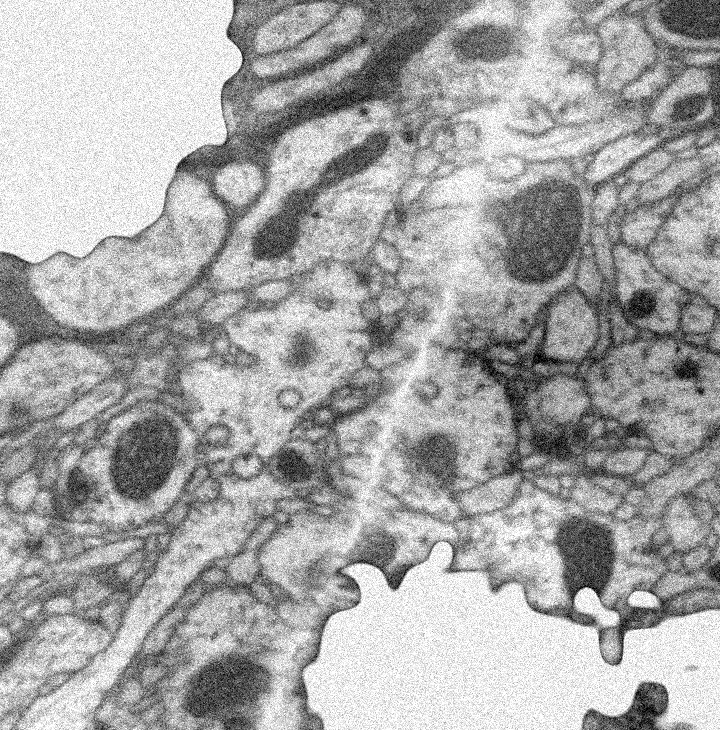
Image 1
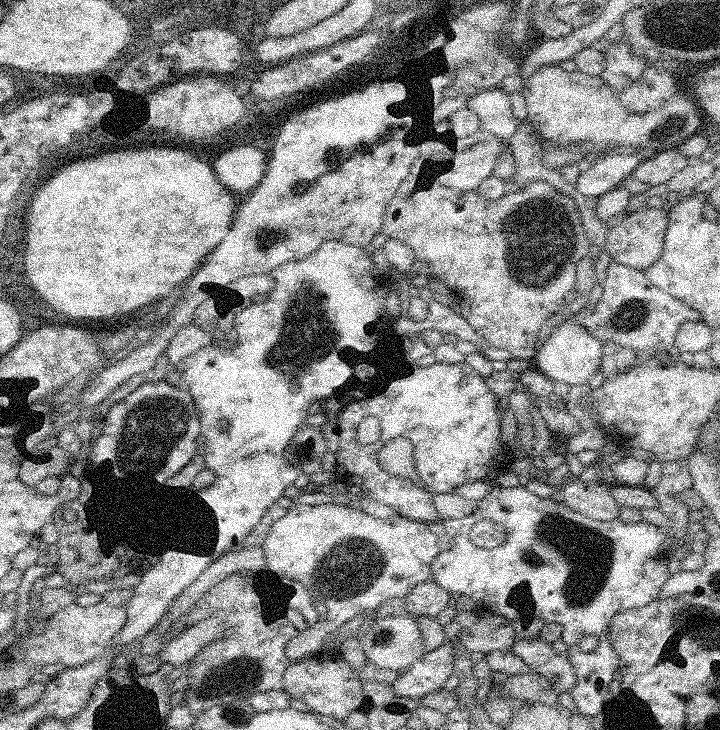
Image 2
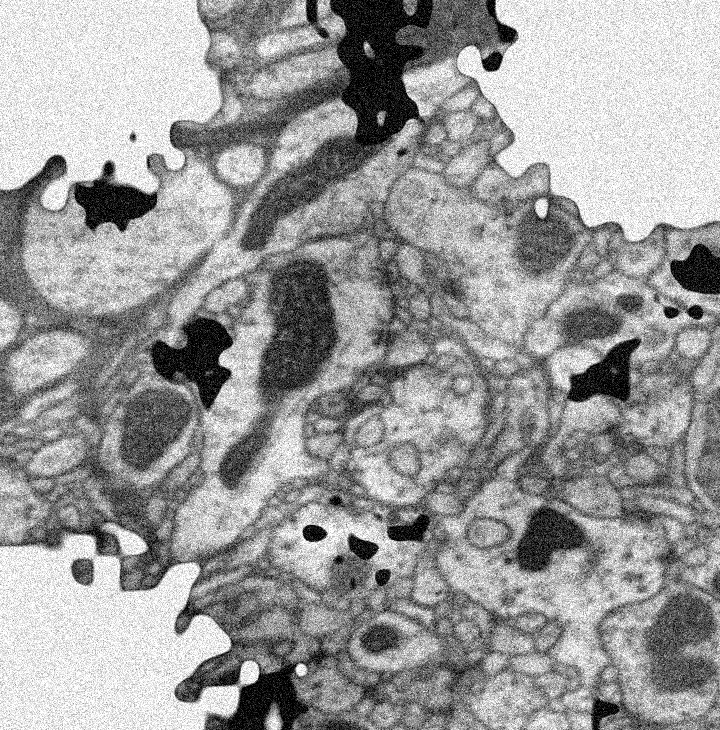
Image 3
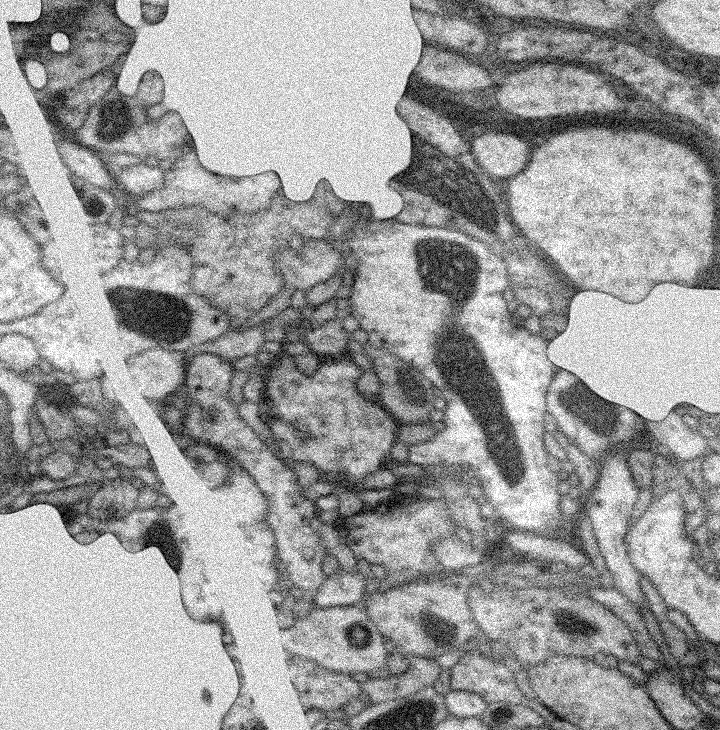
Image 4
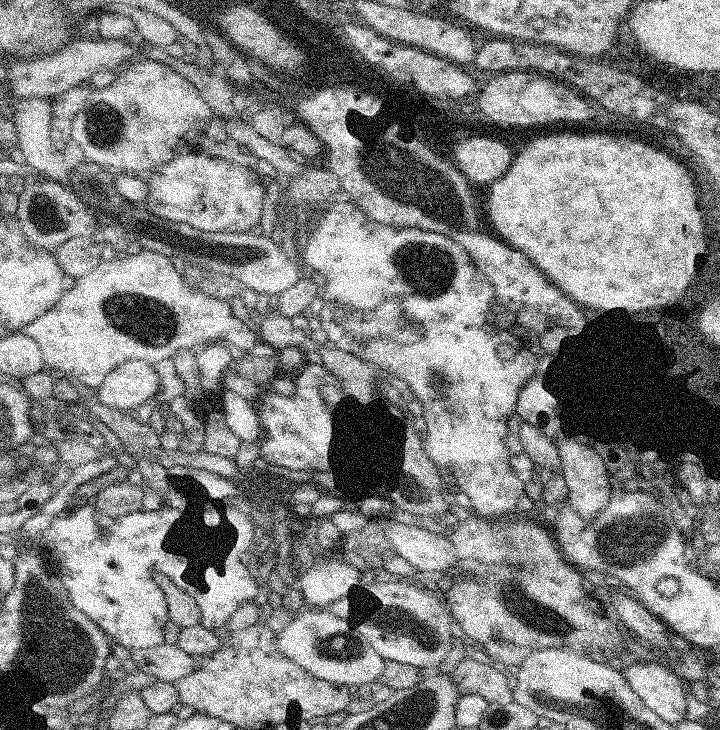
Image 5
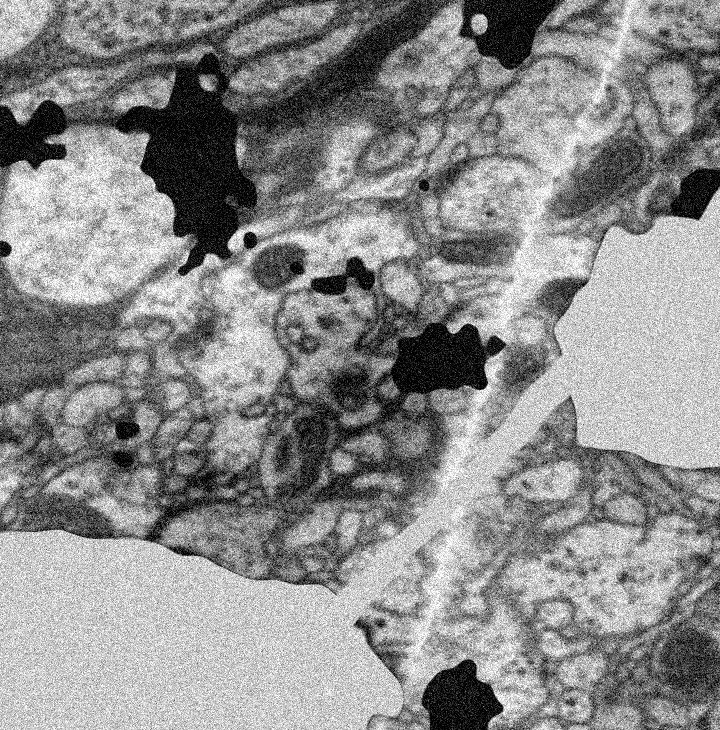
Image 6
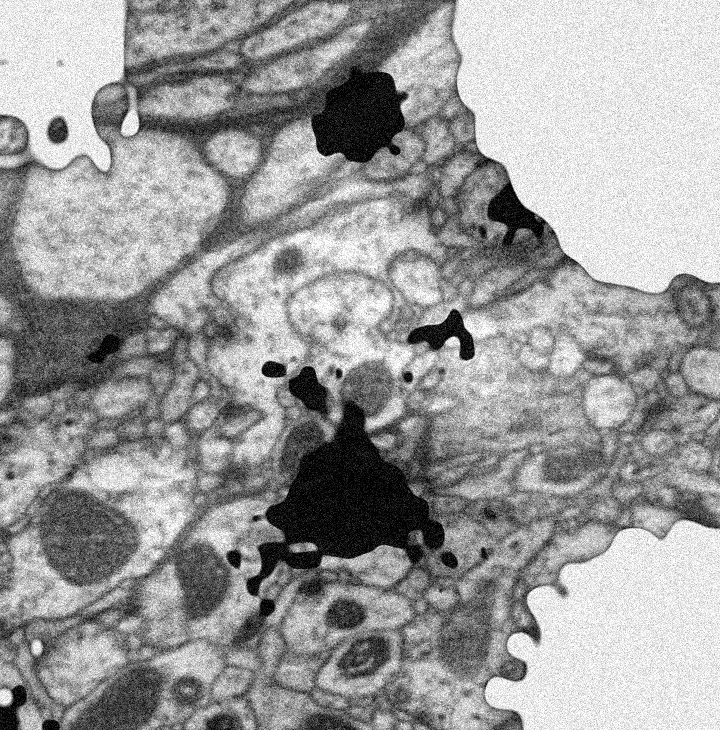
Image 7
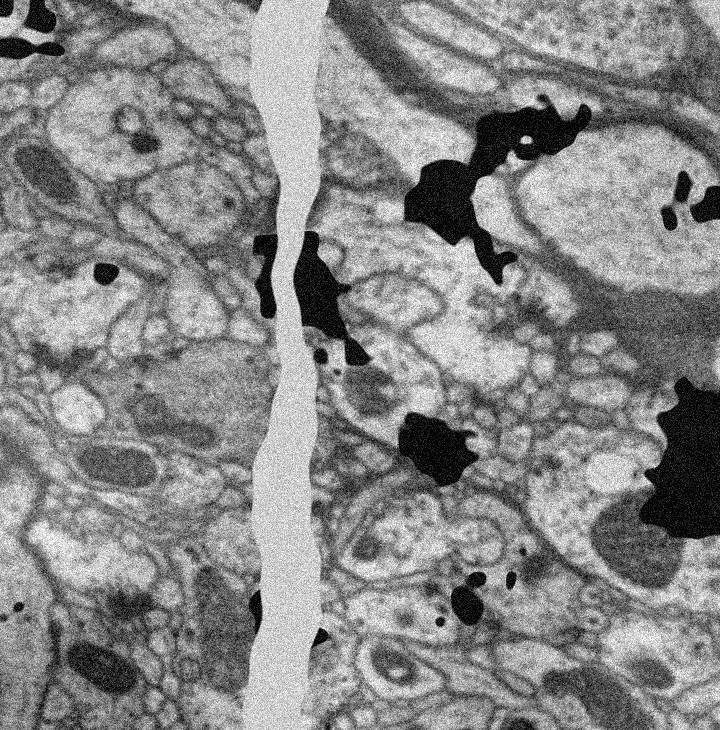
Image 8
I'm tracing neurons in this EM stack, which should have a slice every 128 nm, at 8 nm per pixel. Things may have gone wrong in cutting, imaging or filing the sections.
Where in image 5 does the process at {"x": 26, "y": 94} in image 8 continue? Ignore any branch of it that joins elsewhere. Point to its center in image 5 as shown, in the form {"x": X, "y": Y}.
{"x": 33, "y": 117}

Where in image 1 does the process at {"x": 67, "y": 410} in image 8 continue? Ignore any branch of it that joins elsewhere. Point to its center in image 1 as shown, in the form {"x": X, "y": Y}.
{"x": 570, "y": 331}

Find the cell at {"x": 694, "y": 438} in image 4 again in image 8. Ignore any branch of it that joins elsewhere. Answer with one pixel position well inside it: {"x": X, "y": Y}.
{"x": 611, "y": 393}

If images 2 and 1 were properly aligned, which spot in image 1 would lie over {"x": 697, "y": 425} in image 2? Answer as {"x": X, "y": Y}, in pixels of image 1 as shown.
{"x": 701, "y": 414}

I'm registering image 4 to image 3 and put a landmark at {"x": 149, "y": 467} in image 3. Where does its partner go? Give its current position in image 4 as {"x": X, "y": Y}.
{"x": 599, "y": 456}

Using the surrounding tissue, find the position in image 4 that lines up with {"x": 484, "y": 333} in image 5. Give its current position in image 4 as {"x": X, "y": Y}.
{"x": 508, "y": 324}

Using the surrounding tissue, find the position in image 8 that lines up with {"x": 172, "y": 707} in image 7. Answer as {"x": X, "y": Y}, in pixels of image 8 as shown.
{"x": 568, "y": 708}

